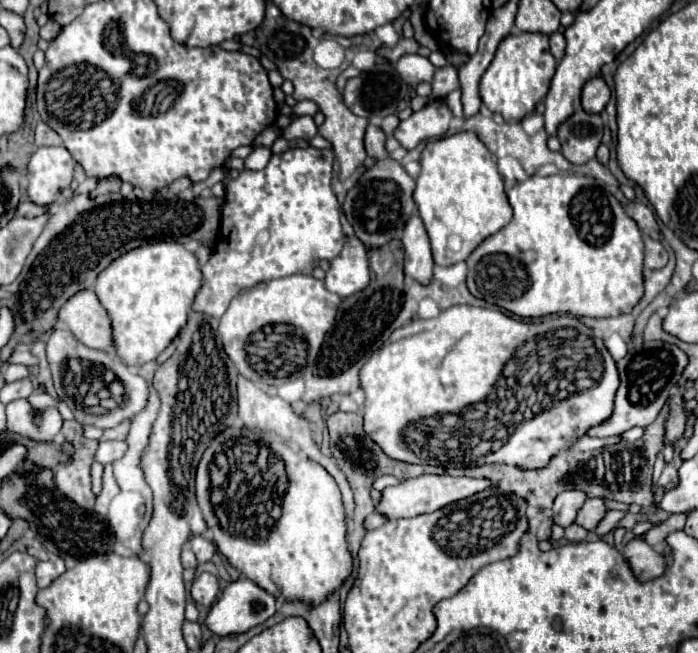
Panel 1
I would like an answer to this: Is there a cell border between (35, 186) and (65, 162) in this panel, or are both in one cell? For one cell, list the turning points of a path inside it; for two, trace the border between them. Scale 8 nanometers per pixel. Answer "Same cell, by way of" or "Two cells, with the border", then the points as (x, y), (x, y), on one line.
Same cell, by way of (48, 174)

